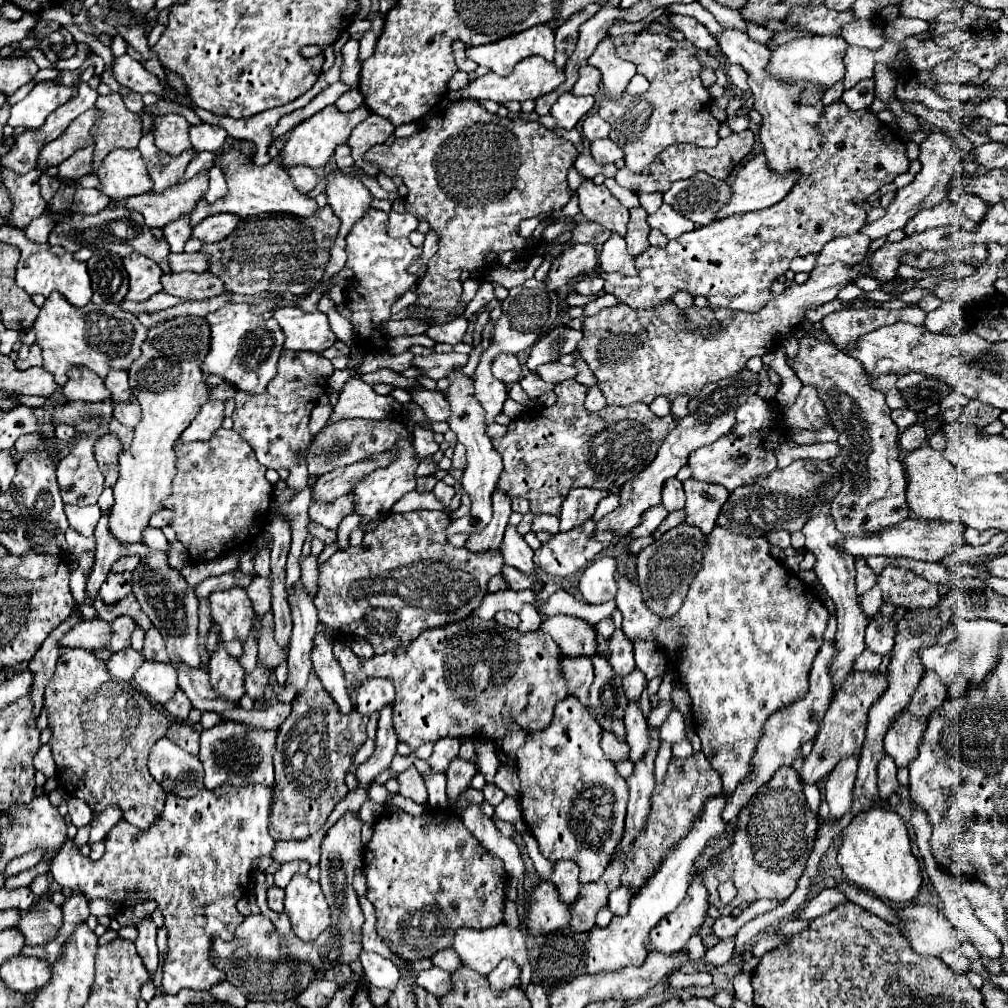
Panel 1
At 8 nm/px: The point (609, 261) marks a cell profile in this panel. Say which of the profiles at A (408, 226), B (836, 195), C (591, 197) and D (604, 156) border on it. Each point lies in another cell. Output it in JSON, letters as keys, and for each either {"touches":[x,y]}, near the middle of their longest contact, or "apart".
{"A":"apart","B":{"touches":[620,273]},"C":{"touches":[617,233]},"D":"apart"}

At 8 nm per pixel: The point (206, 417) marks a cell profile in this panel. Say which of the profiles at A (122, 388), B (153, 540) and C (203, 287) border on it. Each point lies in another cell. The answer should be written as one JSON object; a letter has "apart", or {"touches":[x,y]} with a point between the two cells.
{"A":"apart","B":"apart","C":"apart"}

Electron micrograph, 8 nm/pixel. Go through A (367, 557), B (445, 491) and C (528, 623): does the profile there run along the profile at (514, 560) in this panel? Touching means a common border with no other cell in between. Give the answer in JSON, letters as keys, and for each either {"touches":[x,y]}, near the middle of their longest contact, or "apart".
{"A":{"touches":[502,556]},"B":"apart","C":"apart"}

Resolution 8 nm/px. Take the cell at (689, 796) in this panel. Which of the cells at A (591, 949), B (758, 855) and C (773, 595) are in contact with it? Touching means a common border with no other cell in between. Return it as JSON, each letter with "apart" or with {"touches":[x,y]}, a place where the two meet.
{"A":{"touches":[676,841]},"B":"apart","C":{"touches":[712,768]}}

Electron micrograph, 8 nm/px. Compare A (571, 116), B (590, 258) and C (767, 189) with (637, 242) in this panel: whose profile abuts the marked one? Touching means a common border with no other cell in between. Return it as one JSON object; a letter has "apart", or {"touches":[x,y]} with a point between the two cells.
{"A":"apart","B":"apart","C":"apart"}

